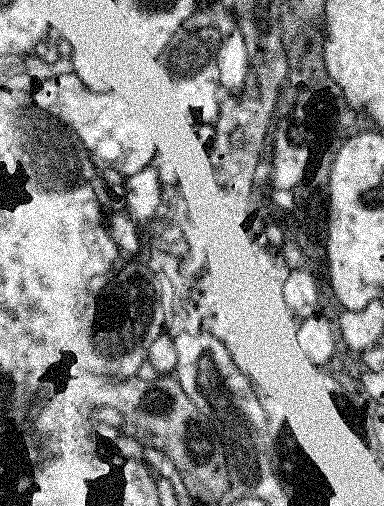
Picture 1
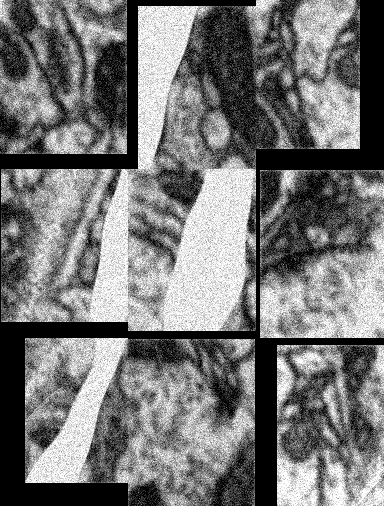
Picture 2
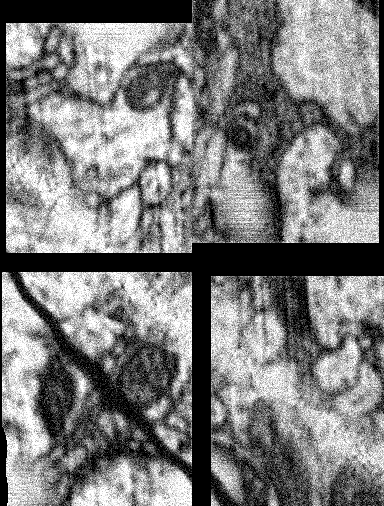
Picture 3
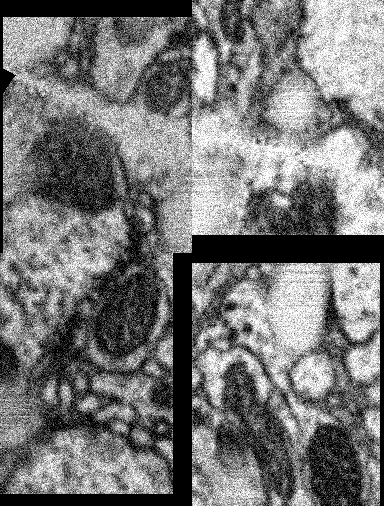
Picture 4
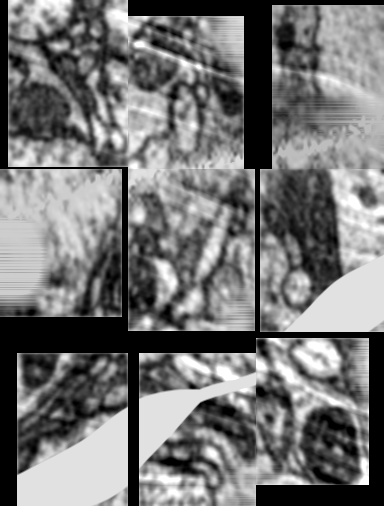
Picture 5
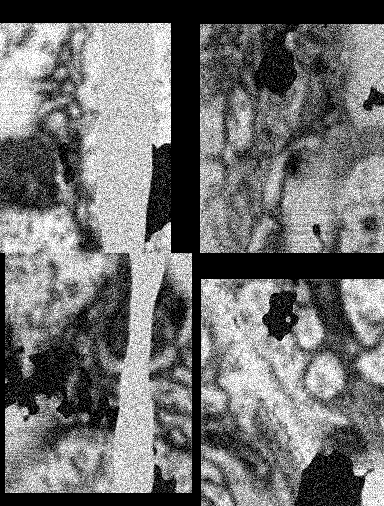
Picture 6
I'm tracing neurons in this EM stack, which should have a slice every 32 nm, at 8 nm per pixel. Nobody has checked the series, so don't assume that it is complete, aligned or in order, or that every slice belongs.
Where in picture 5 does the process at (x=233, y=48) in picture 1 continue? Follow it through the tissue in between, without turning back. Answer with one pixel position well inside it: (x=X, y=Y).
(x=187, y=118)

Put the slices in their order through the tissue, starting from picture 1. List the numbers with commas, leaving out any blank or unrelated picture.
1, 4, 3, 6, 2, 5

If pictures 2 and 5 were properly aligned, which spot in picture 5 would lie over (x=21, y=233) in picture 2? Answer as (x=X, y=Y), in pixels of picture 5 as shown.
(x=146, y=216)

